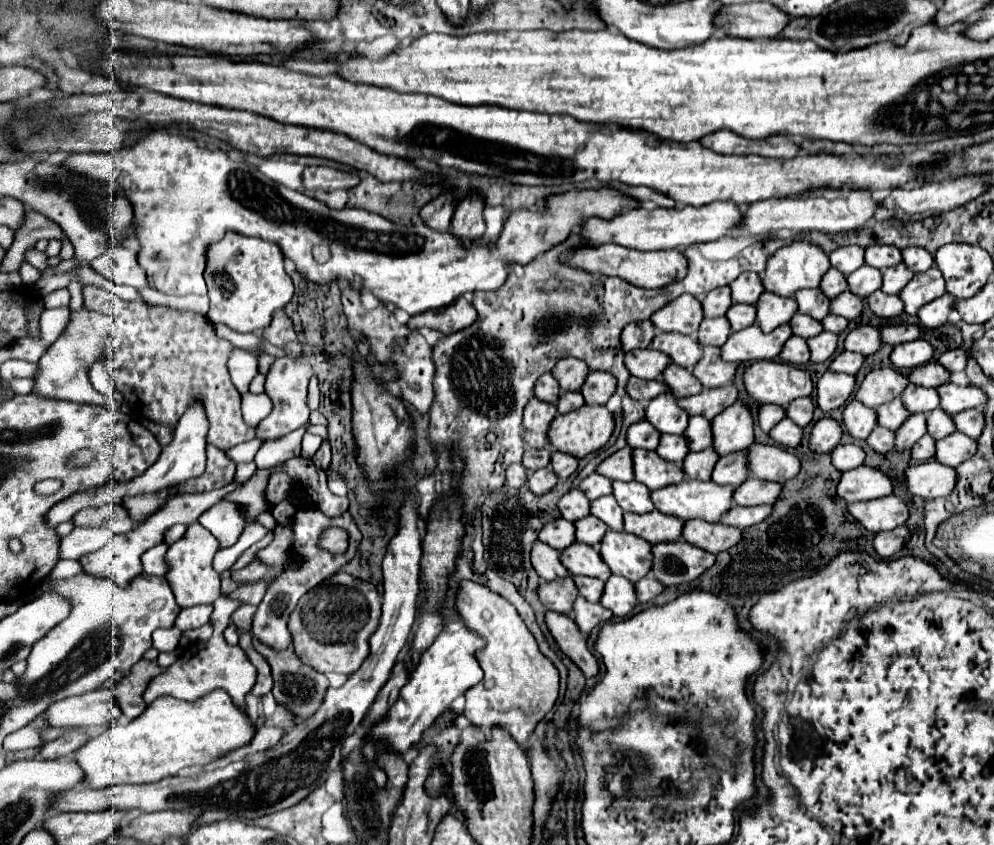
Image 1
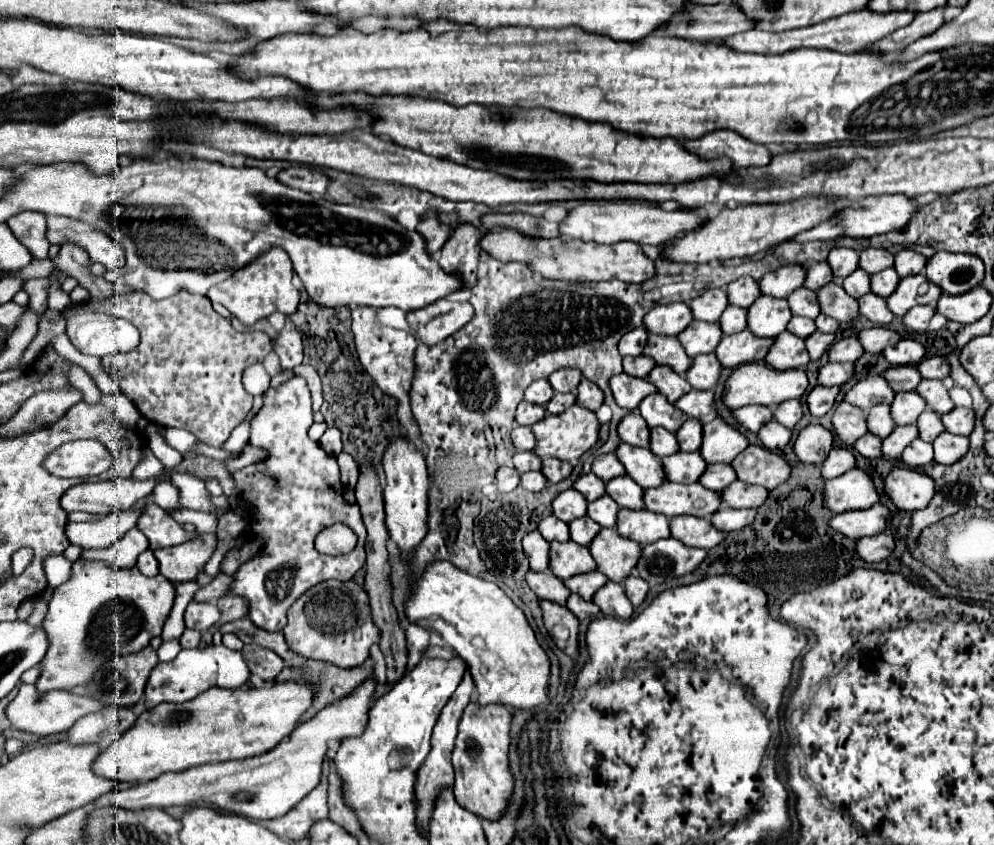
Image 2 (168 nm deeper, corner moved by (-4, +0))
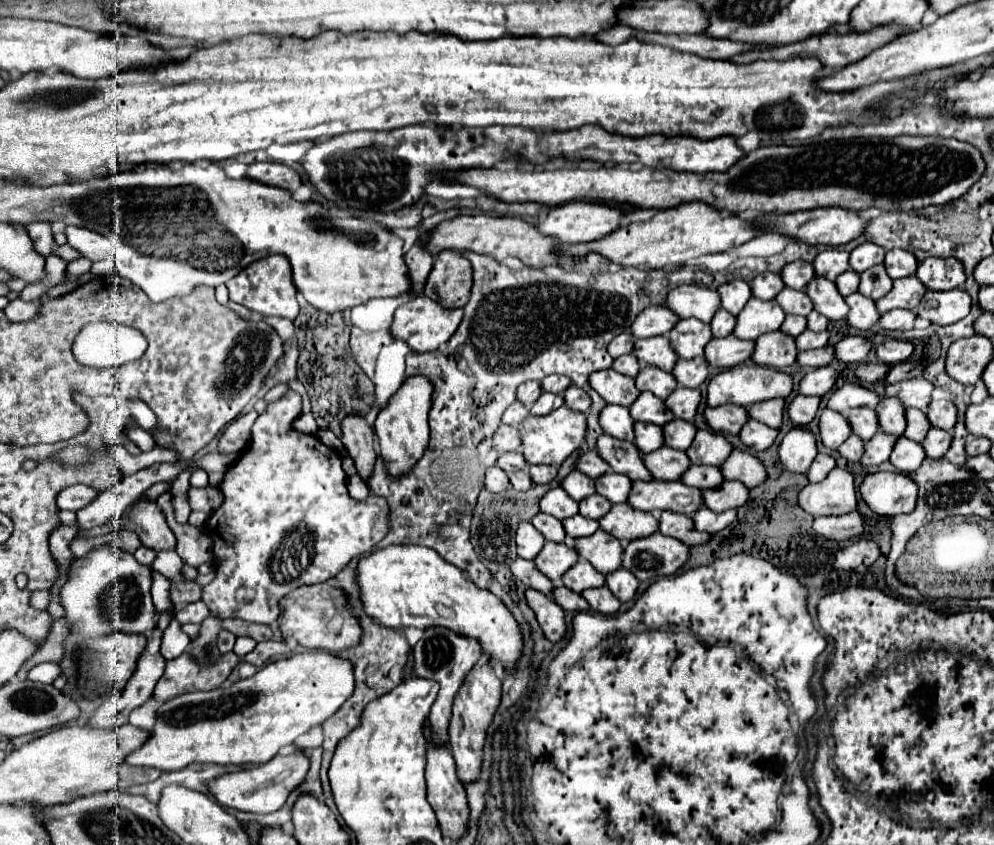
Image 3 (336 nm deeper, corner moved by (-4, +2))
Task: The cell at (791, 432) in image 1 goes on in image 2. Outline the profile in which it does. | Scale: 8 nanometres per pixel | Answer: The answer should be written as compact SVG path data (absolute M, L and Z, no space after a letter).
M770 420L768 424L764 424L760 428L758 438L760 438L762 446L768 448L768 450L782 450L790 442L792 430L790 428L782 428L782 424L778 424L776 420Z

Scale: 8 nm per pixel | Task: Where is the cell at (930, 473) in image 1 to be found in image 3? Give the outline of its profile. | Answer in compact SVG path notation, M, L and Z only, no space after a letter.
M874 472L862 480L858 492L874 514L896 516L914 510L918 486L900 472Z

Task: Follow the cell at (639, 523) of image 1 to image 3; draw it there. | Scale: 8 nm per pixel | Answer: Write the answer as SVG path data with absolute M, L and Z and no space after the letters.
M614 504L610 512L598 522L602 530L612 534L620 542L632 542L634 538L650 536L658 530L658 520L650 512L634 510L628 504Z

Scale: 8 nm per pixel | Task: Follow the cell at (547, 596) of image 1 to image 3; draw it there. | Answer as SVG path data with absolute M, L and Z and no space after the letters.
M516 558L510 566L512 574L528 588L534 588L546 596L552 596L552 582L534 566L534 562L530 560L524 560L524 558Z

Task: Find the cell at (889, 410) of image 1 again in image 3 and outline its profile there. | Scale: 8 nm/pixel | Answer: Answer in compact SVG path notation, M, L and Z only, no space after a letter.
M854 408L846 414L852 434L856 434L862 440L870 440L878 432L878 418L876 412L870 408Z

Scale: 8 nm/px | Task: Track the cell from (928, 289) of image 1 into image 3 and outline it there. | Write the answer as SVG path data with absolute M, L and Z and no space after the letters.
M906 276L906 278L894 280L892 290L886 296L882 296L880 300L876 300L876 308L880 314L894 310L894 308L916 310L924 292L926 292L926 288L922 286L922 282L918 282L916 276Z

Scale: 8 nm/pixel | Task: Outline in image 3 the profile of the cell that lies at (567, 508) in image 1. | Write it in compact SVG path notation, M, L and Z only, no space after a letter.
M560 486L558 488L552 488L548 490L544 496L542 496L542 502L540 502L540 510L558 518L558 520L564 520L568 516L574 516L578 514L578 502L572 500Z

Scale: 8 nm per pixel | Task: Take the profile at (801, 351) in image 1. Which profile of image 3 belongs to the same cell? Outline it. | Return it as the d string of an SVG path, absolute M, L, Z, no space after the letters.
M776 330L774 334L762 334L762 338L754 342L754 356L750 360L758 366L786 368L794 364L796 352L794 338Z

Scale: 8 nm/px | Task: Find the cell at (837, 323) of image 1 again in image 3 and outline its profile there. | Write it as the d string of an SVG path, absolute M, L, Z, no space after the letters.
M810 312L806 320L808 320L808 330L812 330L812 332L824 332L828 326L828 318L818 312Z

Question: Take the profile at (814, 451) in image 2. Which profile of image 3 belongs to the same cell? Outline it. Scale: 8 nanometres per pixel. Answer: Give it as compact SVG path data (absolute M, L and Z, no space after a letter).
M792 428L778 446L778 458L786 470L804 474L818 454L816 438L804 428Z

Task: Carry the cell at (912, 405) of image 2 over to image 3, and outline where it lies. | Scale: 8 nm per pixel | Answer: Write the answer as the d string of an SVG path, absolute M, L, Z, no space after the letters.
M882 398L876 406L876 416L878 416L878 426L886 434L900 436L906 428L906 418L904 418L904 406L896 398Z

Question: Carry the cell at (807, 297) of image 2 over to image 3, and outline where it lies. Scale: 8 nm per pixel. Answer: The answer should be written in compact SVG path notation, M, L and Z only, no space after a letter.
M784 288L784 290L778 292L778 296L774 298L774 302L778 302L786 314L808 316L812 312L812 302L804 294L804 290L798 292L798 290L792 290L792 288Z

